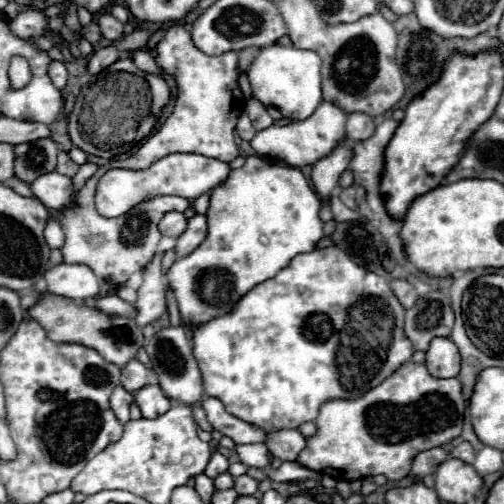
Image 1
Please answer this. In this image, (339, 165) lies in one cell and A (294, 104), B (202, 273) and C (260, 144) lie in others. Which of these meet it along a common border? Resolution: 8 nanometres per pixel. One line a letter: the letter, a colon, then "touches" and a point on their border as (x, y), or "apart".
A: apart
B: touches (314, 189)
C: touches (329, 153)

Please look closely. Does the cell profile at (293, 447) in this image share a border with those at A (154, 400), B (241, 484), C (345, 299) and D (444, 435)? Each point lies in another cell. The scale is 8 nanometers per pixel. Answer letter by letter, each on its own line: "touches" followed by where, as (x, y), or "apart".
A: apart
B: apart
C: touches (280, 428)
D: touches (301, 449)

